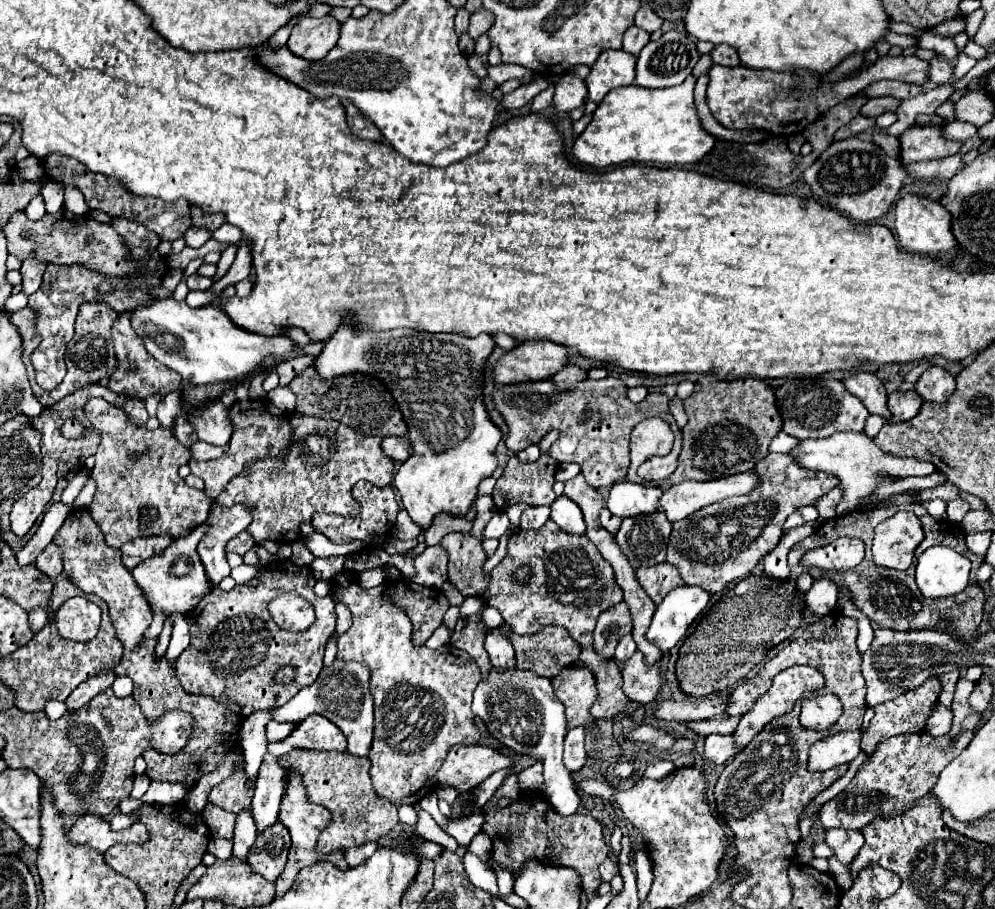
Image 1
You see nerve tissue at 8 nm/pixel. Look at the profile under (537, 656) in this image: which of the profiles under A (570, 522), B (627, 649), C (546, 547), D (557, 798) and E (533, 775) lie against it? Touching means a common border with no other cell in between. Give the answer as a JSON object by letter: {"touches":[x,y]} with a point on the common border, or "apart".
{"A":"apart","B":"apart","C":{"touches":[547,625]},"D":{"touches":[533,672]},"E":"apart"}

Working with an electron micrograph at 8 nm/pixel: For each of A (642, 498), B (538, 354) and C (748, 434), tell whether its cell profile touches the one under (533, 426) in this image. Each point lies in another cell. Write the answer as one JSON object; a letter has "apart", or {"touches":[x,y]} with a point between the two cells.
{"A":{"touches":[617,481]},"B":{"touches":[524,382]},"C":{"touches":[677,457]}}

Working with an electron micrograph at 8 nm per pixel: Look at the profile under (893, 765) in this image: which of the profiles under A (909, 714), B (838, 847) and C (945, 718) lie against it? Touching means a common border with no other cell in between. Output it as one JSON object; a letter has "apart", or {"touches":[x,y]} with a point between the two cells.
{"A":{"touches":[894,736]},"B":{"touches":[843,828]},"C":{"touches":[947,731]}}

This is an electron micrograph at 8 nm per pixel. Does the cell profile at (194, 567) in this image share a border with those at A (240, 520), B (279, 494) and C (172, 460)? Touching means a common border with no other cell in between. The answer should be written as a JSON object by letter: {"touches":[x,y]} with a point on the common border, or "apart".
{"A":{"touches":[199,555]},"B":"apart","C":{"touches":[189,533]}}

